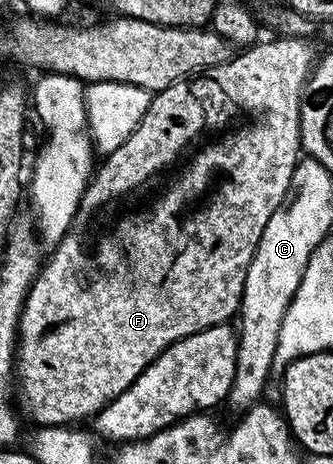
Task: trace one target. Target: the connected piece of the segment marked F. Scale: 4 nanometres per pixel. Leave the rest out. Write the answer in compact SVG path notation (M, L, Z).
M276 36L270 43L257 41L254 45L245 47L241 52L235 53L227 62L221 62L189 78L181 78L178 82L173 82L171 86L157 91L151 97L148 108L144 112L140 124L132 132L132 136L128 136L128 140L124 140L124 144L120 144L120 148L116 148L111 154L107 154L101 159L100 165L93 171L86 191L82 194L78 211L69 232L58 241L57 246L53 247L53 250L50 252L50 259L47 262L45 259L44 265L39 269L34 281L30 283L30 291L26 294L26 299L22 305L22 315L18 321L18 341L16 343L16 374L17 377L22 377L22 387L19 390L17 387L16 402L20 407L21 413L25 417L27 414L34 421L34 424L38 426L68 426L81 423L78 422L81 418L86 418L86 420L93 419L95 414L98 414L112 400L116 400L116 396L120 396L120 392L124 392L124 388L128 388L132 384L132 380L136 380L136 376L140 376L140 372L144 372L144 368L148 364L155 362L172 344L184 340L184 336L192 336L201 330L229 323L231 321L230 317L233 314L235 317L239 313L246 269L256 252L256 248L260 244L260 236L264 236L264 228L268 224L268 219L271 218L272 212L276 212L276 208L280 208L280 204L286 199L286 193L292 180L292 172L298 167L300 155L303 153L302 95L306 89L306 79L310 77L316 65L316 53L314 54L313 48L309 46L310 44L304 38L287 38L285 36Z

